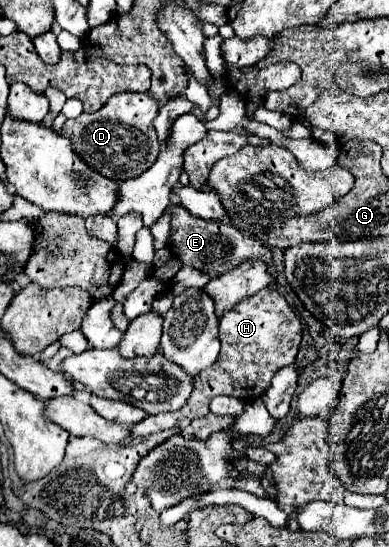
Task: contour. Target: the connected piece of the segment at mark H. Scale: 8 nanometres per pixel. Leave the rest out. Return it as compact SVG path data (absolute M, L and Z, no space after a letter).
M272 285L264 287L256 295L250 295L242 299L242 303L234 305L230 311L222 313L220 317L220 355L208 367L194 379L194 393L190 395L188 403L176 411L176 413L158 413L148 415L142 423L136 423L132 427L132 435L152 435L162 429L172 427L188 427L192 419L208 415L210 399L216 395L230 395L242 401L262 397L266 393L266 387L270 387L270 381L278 367L290 365L296 361L296 353L302 341L302 325L294 311L290 309L288 301L280 295L280 291Z

